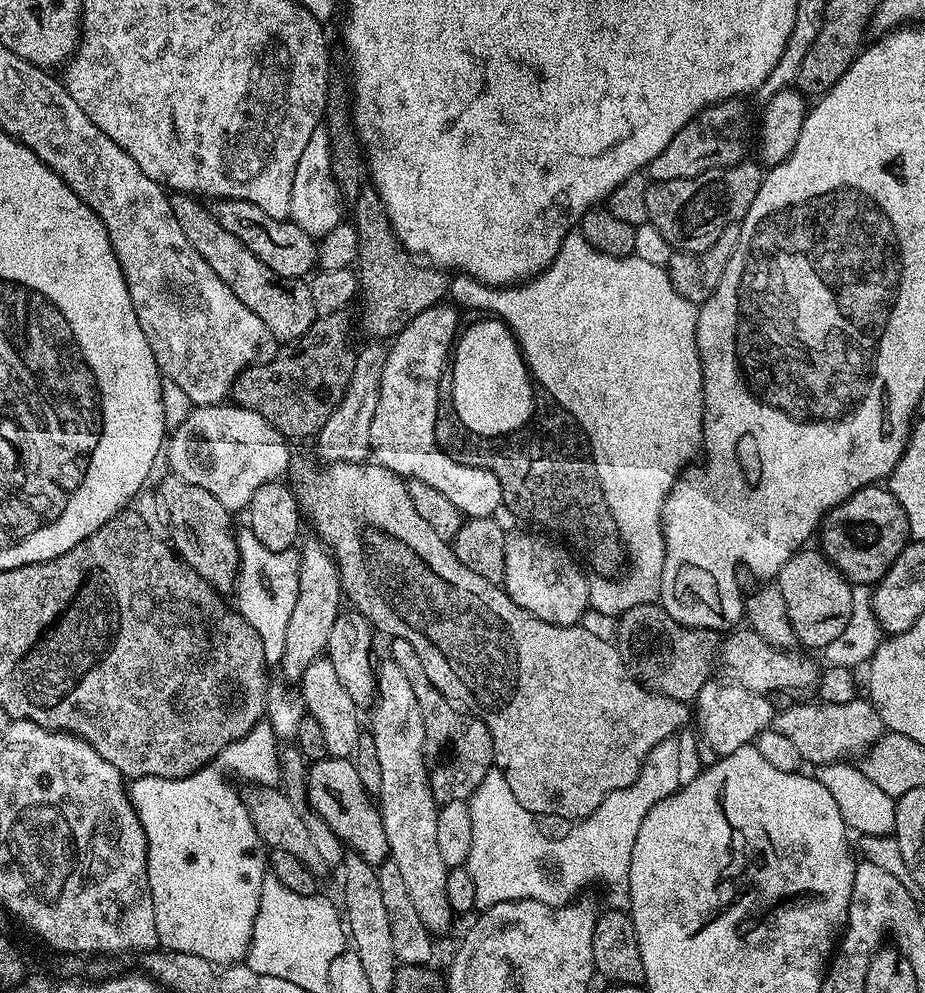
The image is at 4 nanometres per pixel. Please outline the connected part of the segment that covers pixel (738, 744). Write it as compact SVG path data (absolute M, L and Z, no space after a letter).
M726 678L708 680L694 701L694 718L698 720L701 739L704 742L706 740L718 756L747 747L758 733L764 732L771 725L774 707L772 708L769 700L771 699L767 695L746 690L736 681Z

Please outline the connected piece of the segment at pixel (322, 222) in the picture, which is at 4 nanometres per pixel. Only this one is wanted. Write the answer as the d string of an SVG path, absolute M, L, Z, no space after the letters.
M316 128L314 134L310 134L310 142L306 142L302 149L302 158L298 158L298 166L294 170L294 186L290 186L290 219L314 238L330 234L330 230L341 224L346 216L340 186L331 173L330 152L326 128Z

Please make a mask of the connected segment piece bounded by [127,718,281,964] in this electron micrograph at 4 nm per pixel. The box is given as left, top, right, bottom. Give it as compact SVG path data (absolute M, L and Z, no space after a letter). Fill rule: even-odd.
M257 719L252 729L230 742L214 762L197 767L191 774L178 778L143 776L132 780L127 790L146 836L148 885L154 898L154 922L158 926L160 944L170 952L198 954L198 958L210 958L210 962L234 964L248 955L266 875L266 846L258 838L258 830L254 830L245 797L232 789L231 782L224 777L224 768L249 780L252 786L281 783L280 748L267 719Z

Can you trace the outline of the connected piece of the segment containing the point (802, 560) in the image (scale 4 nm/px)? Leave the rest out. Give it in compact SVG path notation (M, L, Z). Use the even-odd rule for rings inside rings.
M800 549L779 568L776 585L784 598L786 614L797 643L820 652L841 639L856 596L852 594L854 590L851 583L829 562L823 551L810 549Z

